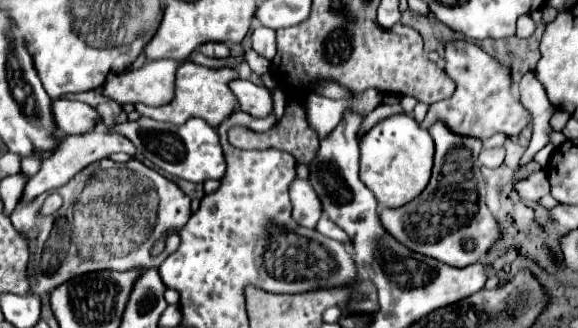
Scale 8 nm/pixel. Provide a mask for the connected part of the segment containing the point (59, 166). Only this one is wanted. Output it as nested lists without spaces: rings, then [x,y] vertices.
[[[103,127],[91,131],[91,133],[83,133],[83,135],[71,135],[71,137],[65,137],[63,143],[59,145],[59,149],[47,157],[41,165],[41,169],[37,171],[37,175],[33,175],[25,187],[23,187],[23,193],[21,193],[21,199],[23,201],[33,201],[37,195],[45,193],[45,191],[51,191],[51,189],[57,189],[57,187],[63,187],[67,181],[71,181],[71,177],[75,177],[75,173],[79,173],[81,169],[85,169],[87,165],[95,163],[95,161],[101,161],[113,153],[127,153],[127,155],[135,155],[135,145],[131,145],[131,141],[127,141],[127,137],[123,135],[117,135],[117,133],[107,133],[103,131]]]

